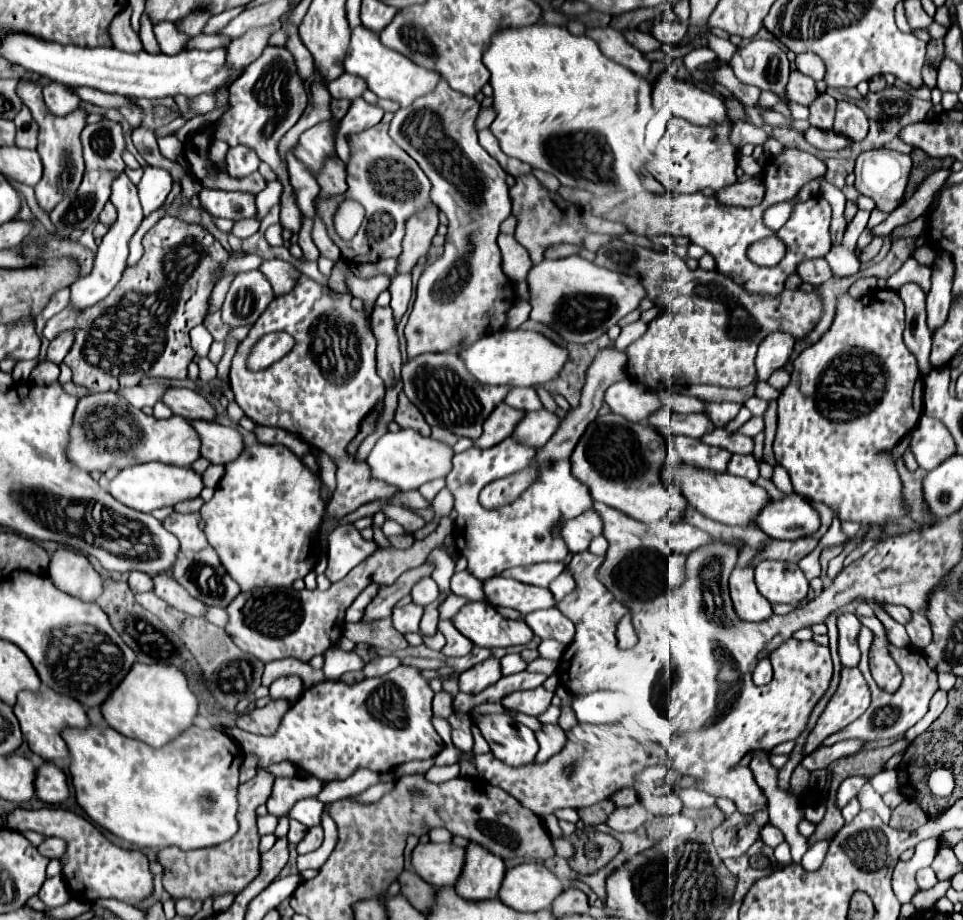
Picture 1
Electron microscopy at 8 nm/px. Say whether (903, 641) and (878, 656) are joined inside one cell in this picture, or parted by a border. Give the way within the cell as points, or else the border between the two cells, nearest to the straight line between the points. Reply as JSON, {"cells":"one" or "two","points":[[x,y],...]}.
{"cells":"two","points":[[875,615],[879,618],[879,621],[881,621],[881,623],[883,623],[883,625],[886,627],[890,645]]}

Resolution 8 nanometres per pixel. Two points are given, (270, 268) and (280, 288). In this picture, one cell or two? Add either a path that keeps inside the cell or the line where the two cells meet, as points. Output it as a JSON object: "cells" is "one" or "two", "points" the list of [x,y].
{"cells":"one","points":[[275,278]]}

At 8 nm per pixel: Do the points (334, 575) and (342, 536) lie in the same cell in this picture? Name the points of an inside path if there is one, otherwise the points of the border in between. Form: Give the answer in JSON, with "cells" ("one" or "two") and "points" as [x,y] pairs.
{"cells":"one","points":[[344,556]]}

